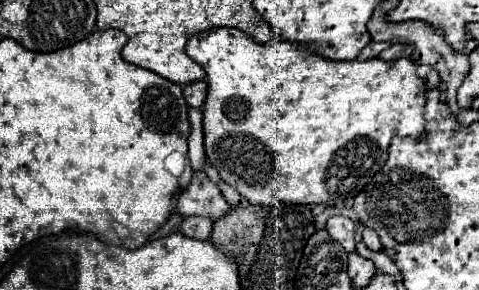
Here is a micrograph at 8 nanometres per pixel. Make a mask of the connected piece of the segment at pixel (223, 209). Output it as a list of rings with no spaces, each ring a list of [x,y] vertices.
[[[195,172],[191,184],[181,192],[177,206],[183,216],[205,216],[213,222],[229,214],[229,204],[205,172]]]

